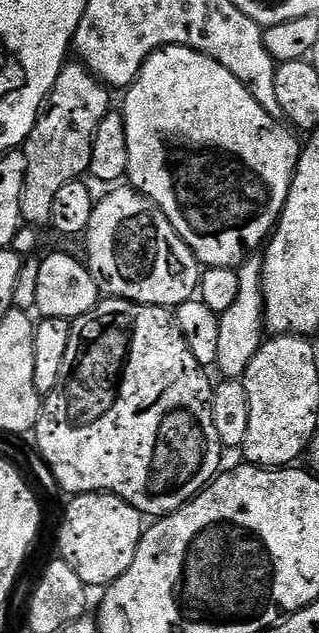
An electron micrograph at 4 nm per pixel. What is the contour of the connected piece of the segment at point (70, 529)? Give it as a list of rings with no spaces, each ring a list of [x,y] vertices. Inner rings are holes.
[[[77,494],[70,499],[59,530],[62,561],[73,563],[77,576],[89,588],[106,588],[129,572],[145,529],[145,515],[116,494]]]

